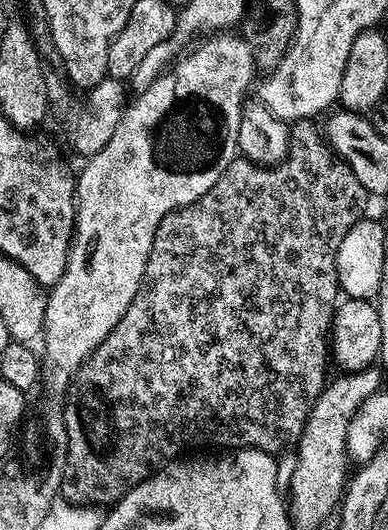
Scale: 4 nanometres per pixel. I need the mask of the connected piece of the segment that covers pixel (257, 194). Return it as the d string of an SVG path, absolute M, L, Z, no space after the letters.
M305 118L290 126L290 147L286 159L277 166L257 166L241 156L190 206L174 210L158 225L152 244L150 259L142 286L132 300L128 312L108 332L108 336L88 356L81 366L64 399L66 415L66 467L62 477L61 497L76 506L91 505L106 508L119 502L136 484L157 474L164 464L179 457L181 450L189 446L222 446L218 448L241 448L263 450L265 454L277 455L285 446L293 447L306 427L312 408L328 382L328 335L331 333L335 309L340 302L340 287L336 272L336 252L340 252L340 240L348 236L348 228L363 217L368 195L364 184L356 180L356 172L335 154L326 141L317 121Z

